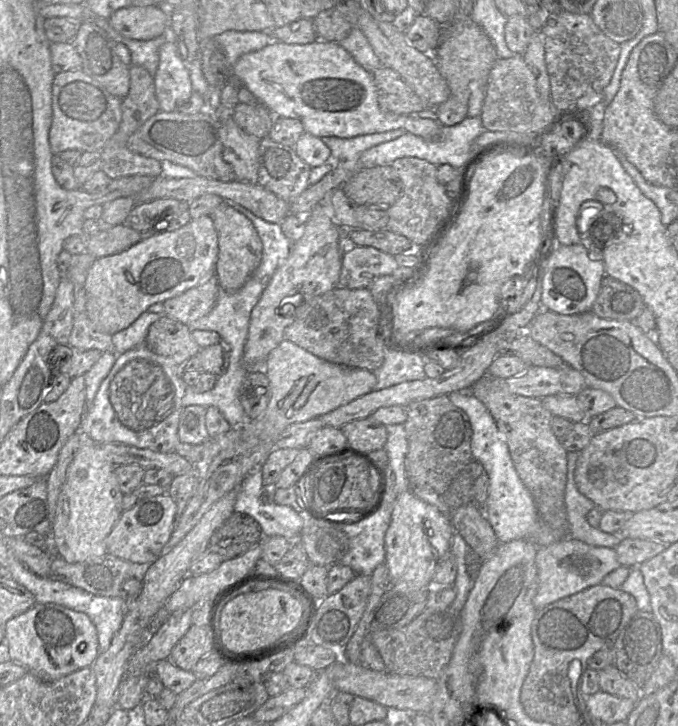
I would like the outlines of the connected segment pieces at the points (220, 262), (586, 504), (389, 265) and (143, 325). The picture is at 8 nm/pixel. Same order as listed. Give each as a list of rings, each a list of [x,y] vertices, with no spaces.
[[[222,202],[211,213],[218,233],[218,257],[215,275],[220,291],[235,292],[243,287],[261,262],[262,241],[253,223],[231,203]]]
[[[567,453],[567,483],[565,490],[565,506],[568,517],[568,536],[592,546],[615,548],[621,535],[606,533],[591,526],[587,514],[596,505],[583,495],[575,483],[575,468],[579,454]]]
[[[348,231],[342,232],[339,248],[343,255],[337,287],[369,289],[379,277],[390,275],[399,267],[394,255],[374,247],[353,244]]]
[[[149,311],[141,314],[129,327],[112,335],[116,354],[122,354],[136,347],[146,345],[149,327],[164,314]]]

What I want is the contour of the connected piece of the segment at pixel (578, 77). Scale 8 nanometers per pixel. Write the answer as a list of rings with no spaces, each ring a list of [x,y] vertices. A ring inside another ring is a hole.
[[[562,9],[548,18],[540,32],[544,35],[551,102],[556,110],[573,111],[576,100],[584,94],[604,91],[617,65],[621,46],[599,29],[590,14],[572,13]]]

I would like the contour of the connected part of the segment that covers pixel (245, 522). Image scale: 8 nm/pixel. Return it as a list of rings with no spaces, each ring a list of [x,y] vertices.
[[[234,511],[212,535],[208,551],[230,560],[263,544],[265,539],[267,537],[254,518]]]

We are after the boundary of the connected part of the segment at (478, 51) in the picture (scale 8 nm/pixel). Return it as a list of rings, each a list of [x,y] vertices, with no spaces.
[[[458,17],[449,25],[444,27],[444,38],[436,48],[435,61],[441,75],[447,81],[450,88],[450,97],[448,100],[435,108],[438,121],[444,126],[453,126],[466,117],[480,116],[485,99],[485,86],[489,72],[498,58],[496,49],[484,32],[470,17]]]

